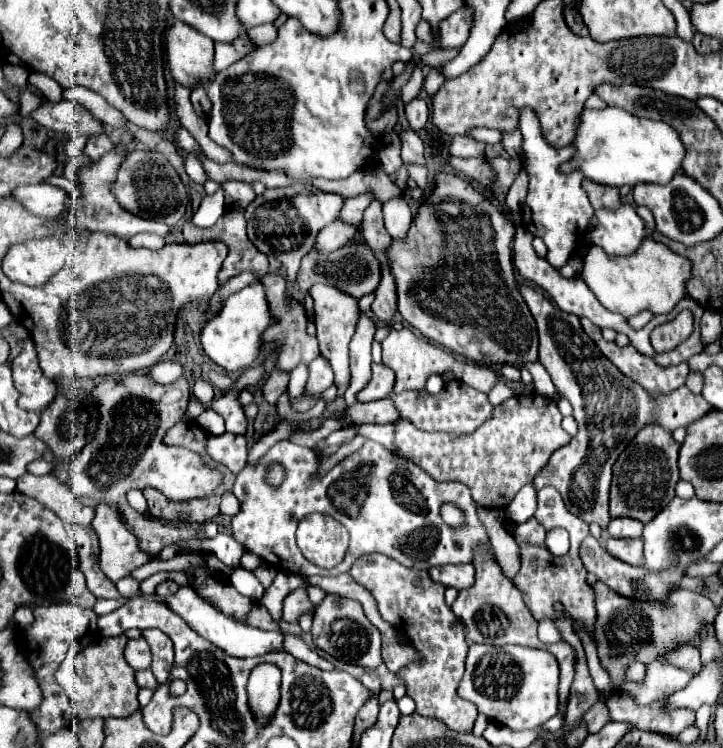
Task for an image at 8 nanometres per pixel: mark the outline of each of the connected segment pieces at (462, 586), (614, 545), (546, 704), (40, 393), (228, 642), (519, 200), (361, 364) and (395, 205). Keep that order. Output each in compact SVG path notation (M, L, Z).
M448 564L448 566L436 566L430 570L432 580L442 582L444 586L452 586L456 590L466 590L474 582L474 566L472 564Z
M608 538L606 542L606 550L608 554L620 558L626 564L632 566L642 566L644 564L644 556L642 556L642 538L632 538L632 540L616 540L616 538Z
M472 644L466 658L466 674L458 686L458 696L472 702L480 714L512 730L542 726L558 712L560 668L546 650L524 646L482 646Z
M32 338L22 342L22 352L12 360L14 386L20 392L20 406L26 410L40 412L56 398L56 384L50 378L44 378L42 368L38 366L38 354Z
M184 586L184 588L178 588L176 594L170 594L170 596L158 596L158 594L142 594L138 592L136 596L144 596L148 600L158 600L158 602L164 602L168 604L168 608L176 614L180 614L188 626L192 626L192 630L200 632L206 640L210 640L212 644L216 644L218 648L226 650L226 654L230 656L238 656L238 658L248 658L248 656L262 656L270 650L280 650L282 648L282 632L264 632L260 628L252 628L252 626L244 626L244 624L238 624L234 620L230 620L228 616L220 614L218 610L214 610L208 602L204 602L190 586Z
M522 166L520 174L516 176L516 182L512 184L512 188L508 192L508 206L514 210L514 224L520 222L520 208L524 204L526 194L528 194L528 174L526 174L526 170Z
M362 314L358 328L356 328L356 334L350 342L352 380L350 380L350 386L344 394L344 400L346 400L348 406L356 404L356 394L370 382L370 376L372 376L372 372L370 372L370 364L372 364L370 346L372 346L372 340L374 340L374 332L376 332L374 322L366 314Z
M396 198L396 200L384 204L384 224L392 238L396 238L396 240L406 238L412 218L414 216L412 216L410 206L404 198Z

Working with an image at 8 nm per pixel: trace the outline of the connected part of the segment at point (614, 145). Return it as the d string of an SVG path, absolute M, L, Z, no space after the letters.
M614 106L604 110L584 110L574 146L576 156L570 164L564 164L562 170L582 170L586 178L616 188L636 186L640 182L668 184L682 170L682 160L686 154L680 134L670 124L636 118L630 112Z

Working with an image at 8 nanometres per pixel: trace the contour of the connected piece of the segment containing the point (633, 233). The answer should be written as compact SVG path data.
M622 204L616 210L596 210L590 222L590 236L608 256L628 256L636 252L648 234L634 206Z

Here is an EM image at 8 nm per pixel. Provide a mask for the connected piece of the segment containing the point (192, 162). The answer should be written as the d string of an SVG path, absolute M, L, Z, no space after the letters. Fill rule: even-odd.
M190 152L184 154L184 168L186 168L188 176L190 176L196 184L204 184L204 182L206 182L206 172L204 172L204 168L202 168L202 162L200 162L194 154L190 154Z

